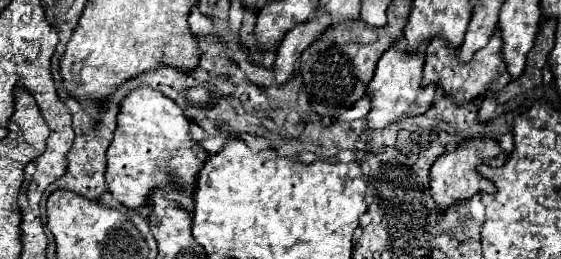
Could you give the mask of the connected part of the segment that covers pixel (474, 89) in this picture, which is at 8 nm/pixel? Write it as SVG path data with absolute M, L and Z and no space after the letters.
M496 28L490 42L482 50L478 50L470 62L460 62L458 48L452 48L448 44L448 40L442 36L432 38L432 42L426 48L426 64L424 64L424 78L422 78L424 84L438 84L440 88L444 88L446 94L454 96L458 100L458 104L484 96L492 82L498 88L506 86L512 76L508 74L508 68L504 66L504 58L500 58L500 42L502 42L500 28Z

